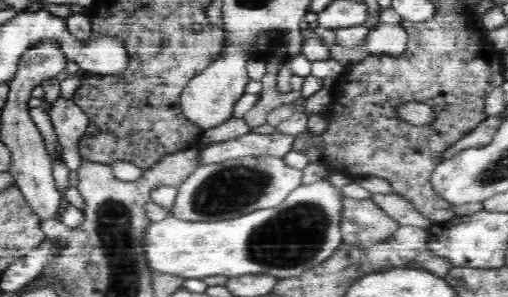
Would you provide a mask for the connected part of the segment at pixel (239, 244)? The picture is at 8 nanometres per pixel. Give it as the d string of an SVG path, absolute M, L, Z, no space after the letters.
M327 180L311 186L296 187L279 206L254 210L232 219L193 220L169 215L161 222L151 222L145 234L145 253L153 273L174 274L181 278L205 278L211 275L238 277L246 274L273 274L279 280L293 278L321 261L327 261L342 246L341 192Z

